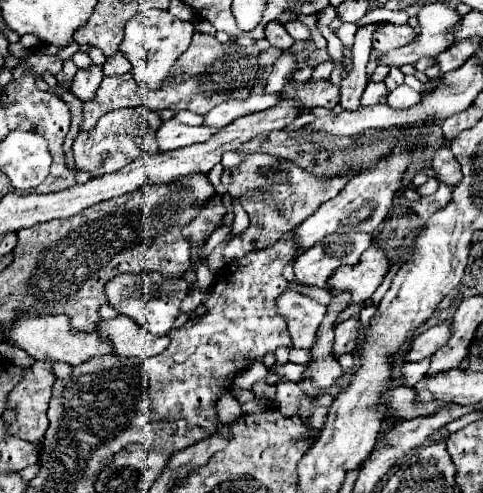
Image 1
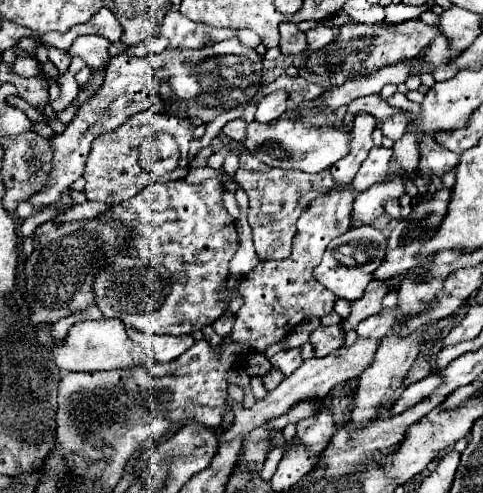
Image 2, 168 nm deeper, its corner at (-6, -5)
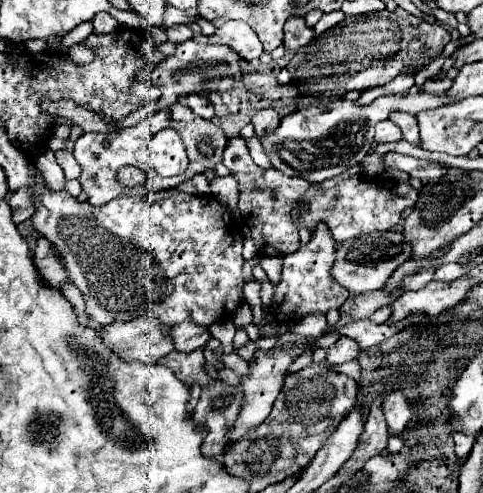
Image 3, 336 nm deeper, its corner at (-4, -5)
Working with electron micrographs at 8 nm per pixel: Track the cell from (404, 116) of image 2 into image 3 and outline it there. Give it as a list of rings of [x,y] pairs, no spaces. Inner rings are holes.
[[[382,121],[376,125],[376,143],[394,143],[402,139],[402,131],[392,121]]]

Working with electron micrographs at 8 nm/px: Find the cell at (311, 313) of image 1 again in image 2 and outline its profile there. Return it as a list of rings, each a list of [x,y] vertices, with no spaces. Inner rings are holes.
[[[320,325],[310,333],[310,343],[314,347],[316,357],[326,357],[334,353],[338,347],[342,347],[344,337],[340,337],[340,327],[338,325]]]

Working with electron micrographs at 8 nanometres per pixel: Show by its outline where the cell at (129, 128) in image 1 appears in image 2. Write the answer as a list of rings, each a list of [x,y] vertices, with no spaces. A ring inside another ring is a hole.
[[[144,111],[144,113],[132,115],[118,129],[110,131],[110,133],[104,133],[104,135],[100,135],[100,137],[96,137],[92,141],[92,149],[90,149],[90,155],[88,155],[88,161],[86,161],[86,169],[84,169],[84,179],[86,179],[84,193],[86,193],[88,201],[122,203],[122,201],[128,201],[130,197],[134,197],[136,193],[140,193],[146,185],[154,183],[156,177],[152,177],[152,173],[142,169],[142,165],[140,165],[140,145],[142,145],[142,141],[146,137],[152,137],[158,131],[168,131],[174,137],[174,141],[178,143],[178,147],[180,147],[180,165],[178,165],[178,169],[168,173],[166,177],[162,177],[162,181],[184,179],[186,173],[188,173],[186,157],[188,157],[194,125],[190,121],[186,121],[186,119],[176,117],[176,115]],[[180,125],[182,125],[182,133],[180,133]]]

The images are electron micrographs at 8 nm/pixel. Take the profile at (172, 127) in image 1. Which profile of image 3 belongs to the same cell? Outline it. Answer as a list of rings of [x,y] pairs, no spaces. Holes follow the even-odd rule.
[[[426,93],[416,95],[386,95],[378,97],[370,105],[358,105],[356,101],[332,101],[330,105],[306,107],[296,113],[282,117],[280,127],[262,139],[264,151],[270,155],[274,169],[286,173],[288,177],[302,177],[310,183],[322,183],[332,179],[350,167],[358,165],[364,155],[370,151],[374,139],[374,127],[380,121],[386,121],[394,111],[420,113],[436,109],[450,103],[450,95],[444,93]]]

